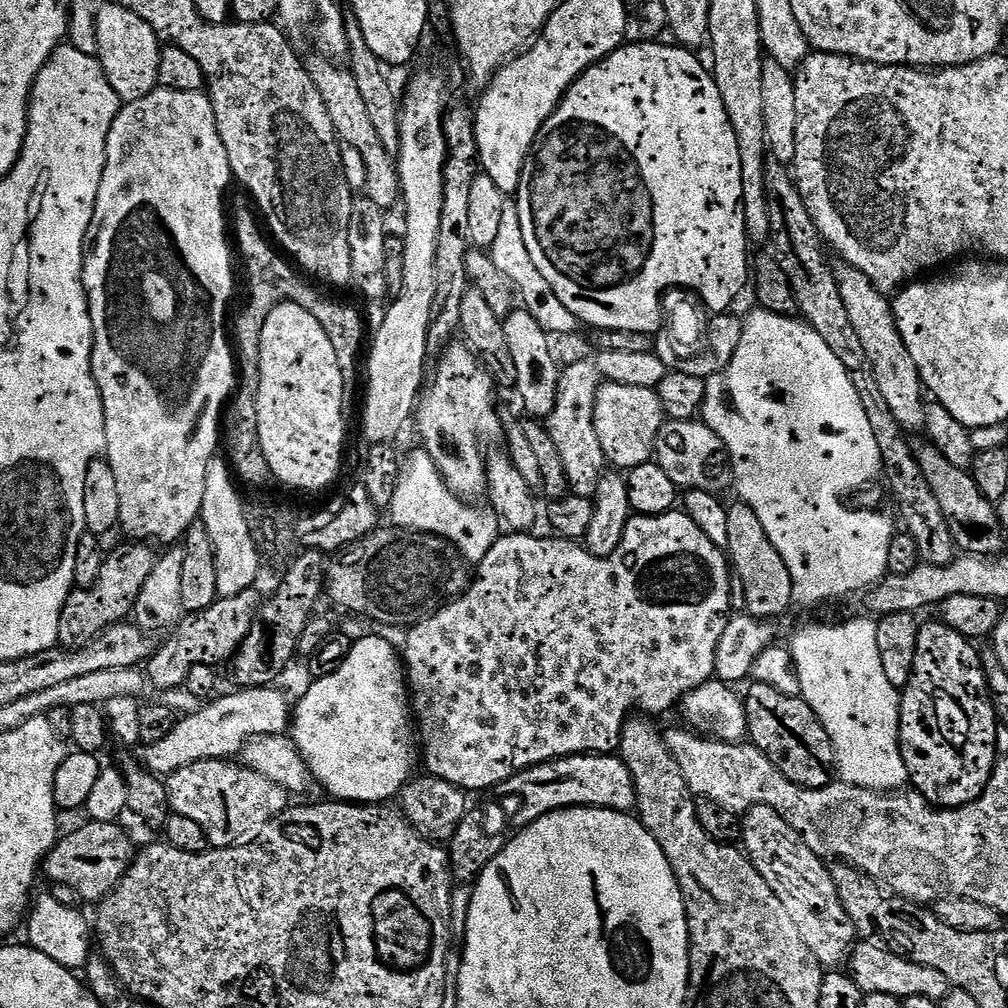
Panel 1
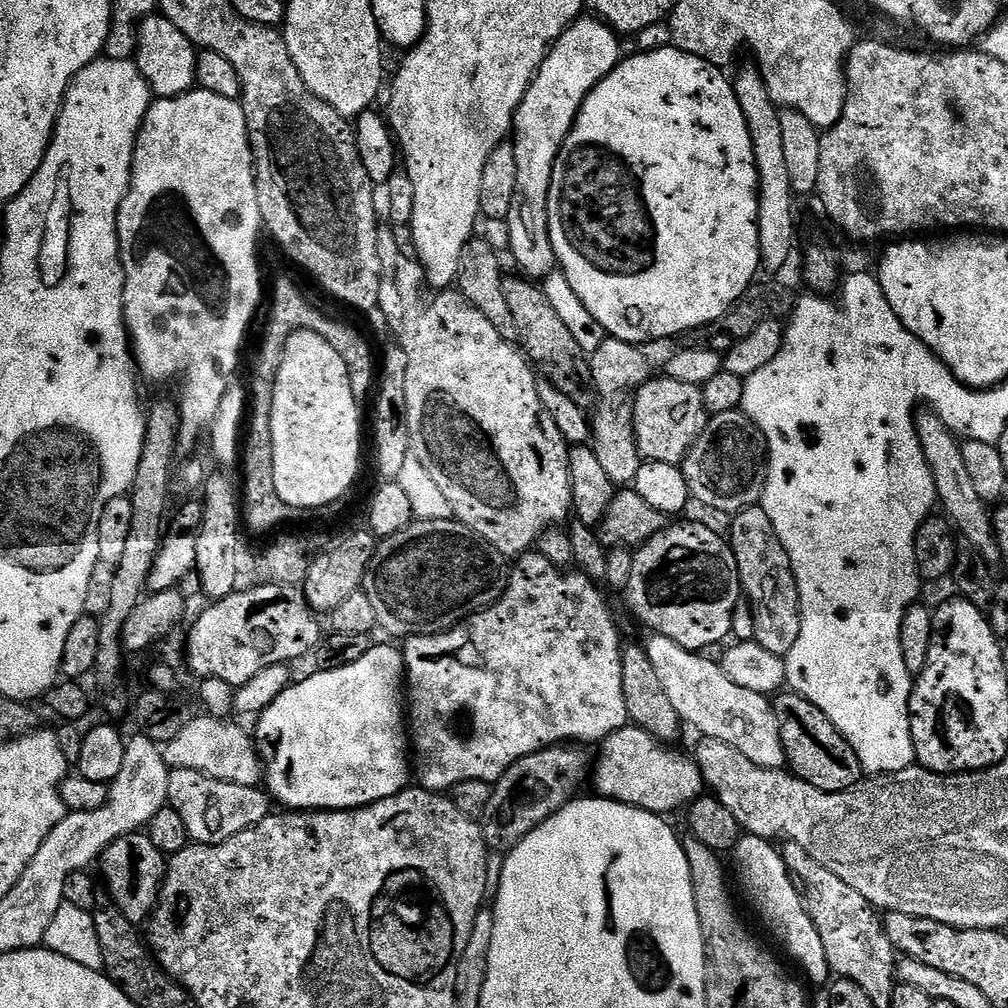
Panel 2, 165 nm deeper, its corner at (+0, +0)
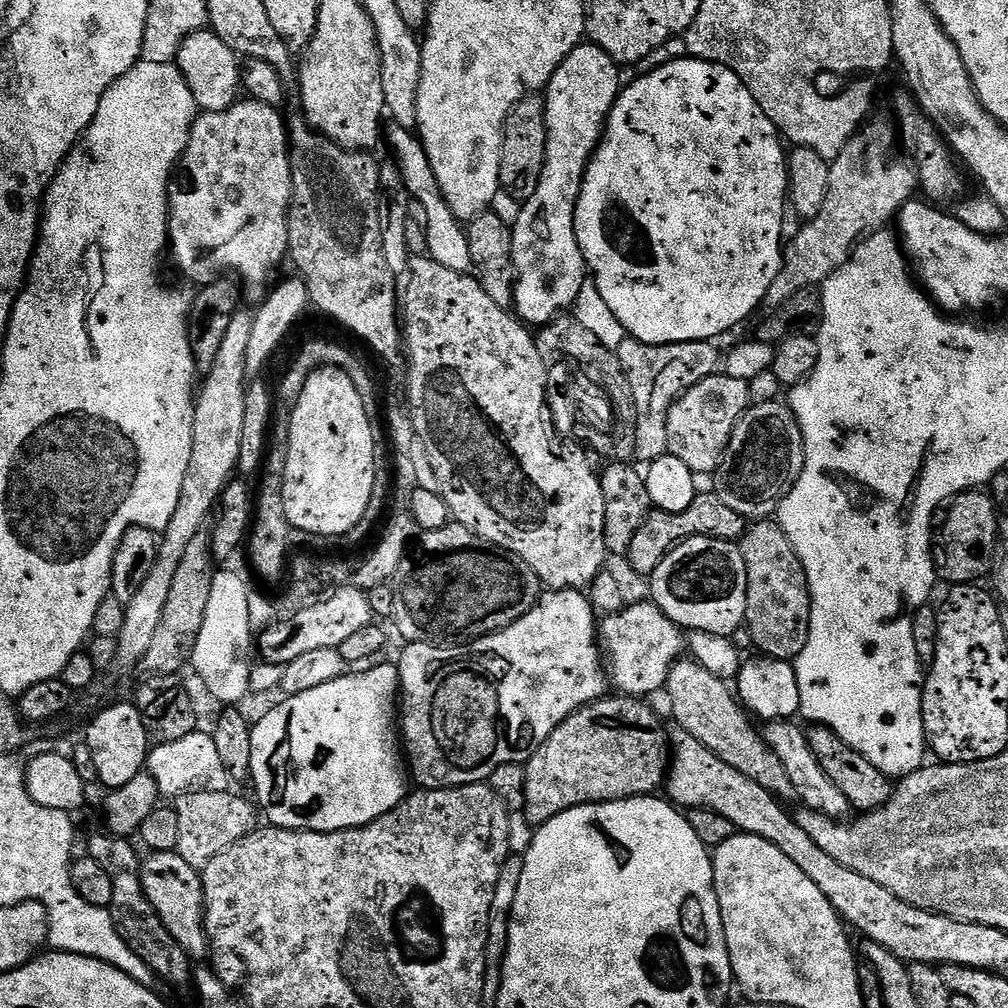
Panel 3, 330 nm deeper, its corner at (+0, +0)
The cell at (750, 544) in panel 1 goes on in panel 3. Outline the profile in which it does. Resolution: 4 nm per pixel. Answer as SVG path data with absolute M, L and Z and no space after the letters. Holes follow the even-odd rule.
M772 518L755 521L740 537L738 547L742 554L742 562L746 562L746 582L748 583L744 622L748 633L752 636L755 651L775 660L795 661L796 656L802 654L802 650L806 650L806 638L810 638L810 614L812 613L812 599L808 593L808 579L802 562L794 546L790 546L790 538L786 538L779 523Z

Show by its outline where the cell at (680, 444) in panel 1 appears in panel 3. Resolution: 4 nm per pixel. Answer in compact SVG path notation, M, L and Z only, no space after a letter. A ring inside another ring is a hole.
M779 399L752 404L736 424L732 442L714 476L714 491L726 506L755 522L771 517L779 509L803 469L804 435L791 408Z

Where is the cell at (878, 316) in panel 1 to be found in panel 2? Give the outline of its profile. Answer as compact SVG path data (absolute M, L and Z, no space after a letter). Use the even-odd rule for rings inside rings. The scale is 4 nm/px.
M931 410L917 411L916 429L918 430L920 445L926 454L926 462L932 471L939 507L941 509L944 507L942 509L943 515L951 521L955 531L967 543L979 550L988 565L999 565L1000 547L994 534L990 508L982 498L978 498L974 481L970 479L970 473L966 471L966 462L962 459L962 450L960 449L961 441L952 437L955 436L953 429L945 426L939 414Z

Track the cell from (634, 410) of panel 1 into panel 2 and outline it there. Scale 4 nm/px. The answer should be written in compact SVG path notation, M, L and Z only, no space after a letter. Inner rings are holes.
M653 378L637 388L632 398L632 425L636 445L645 461L683 465L684 455L704 432L709 419L710 413L704 405L704 393L699 384Z

